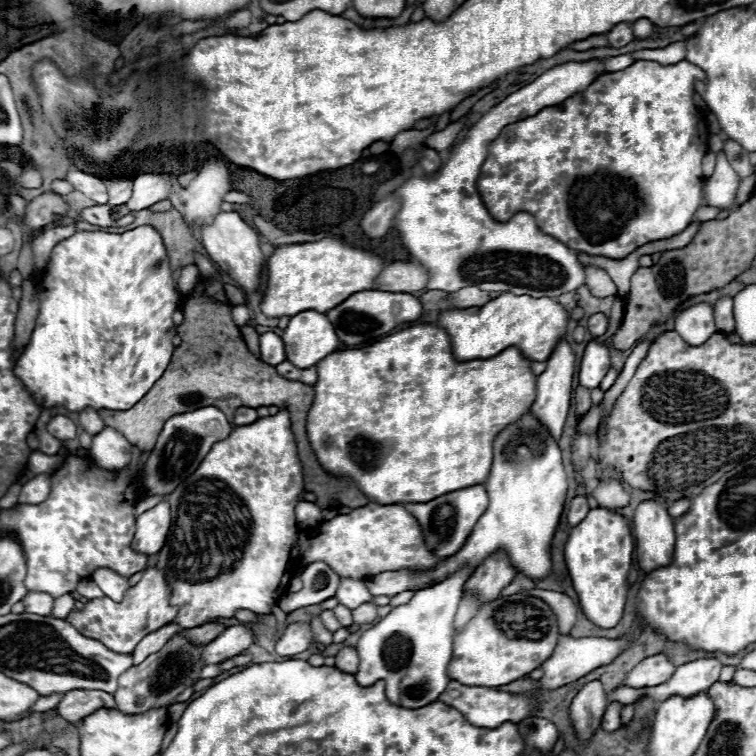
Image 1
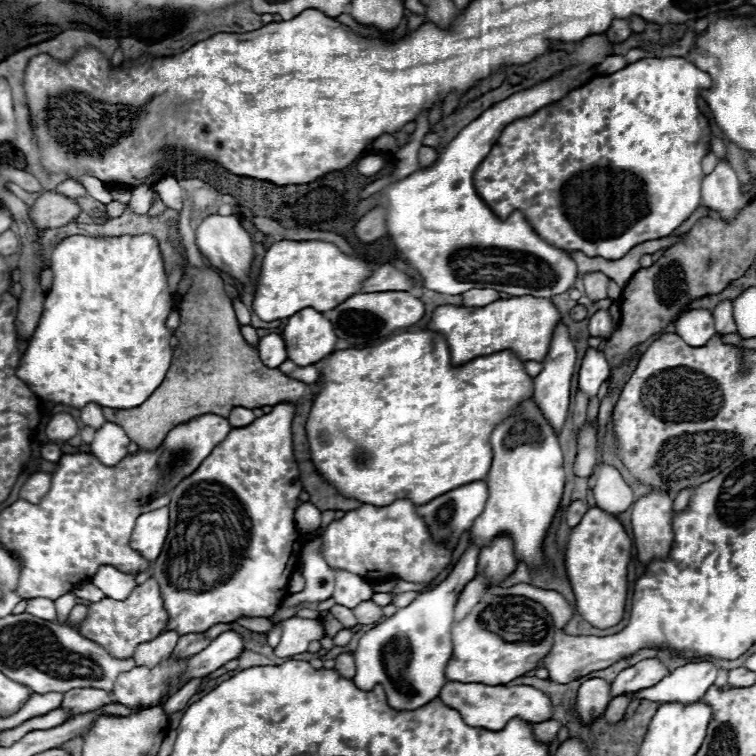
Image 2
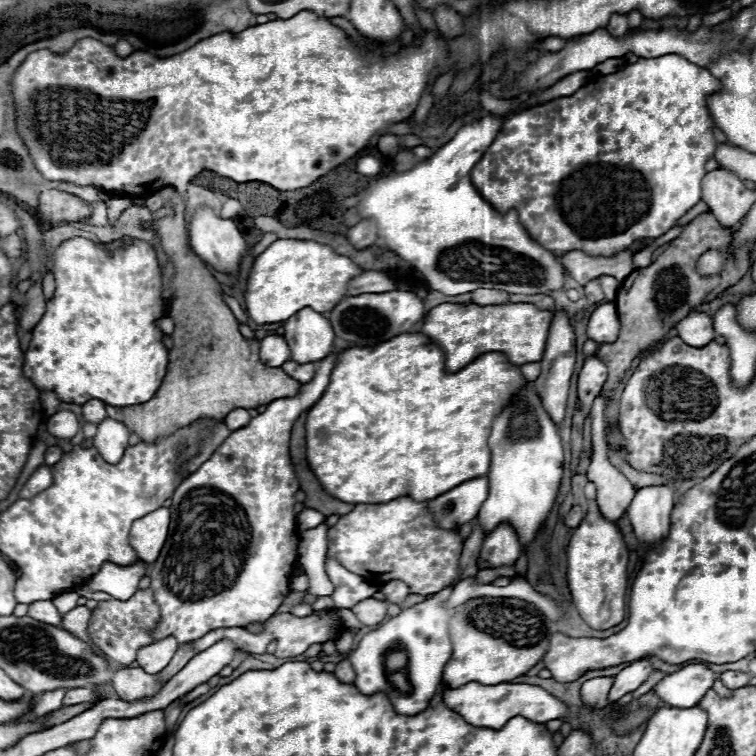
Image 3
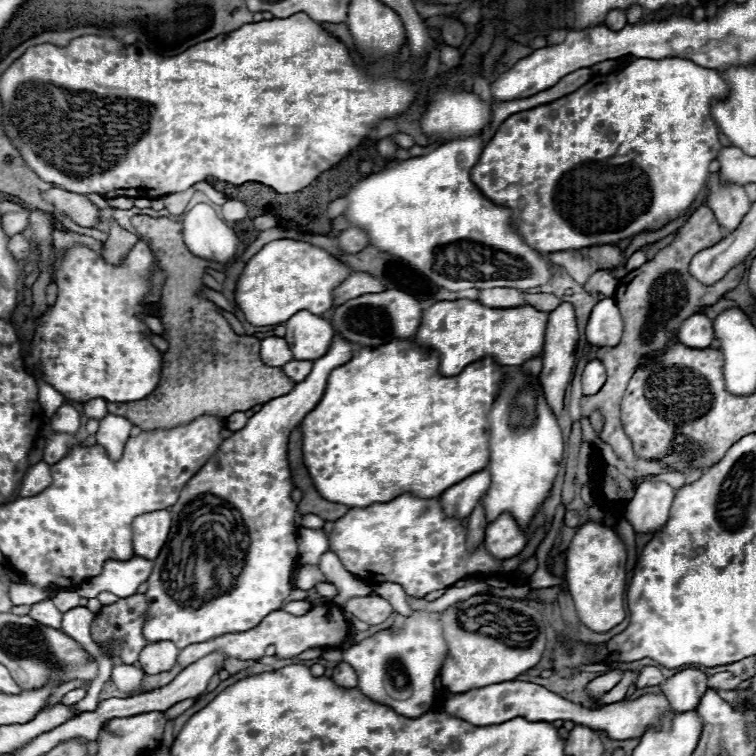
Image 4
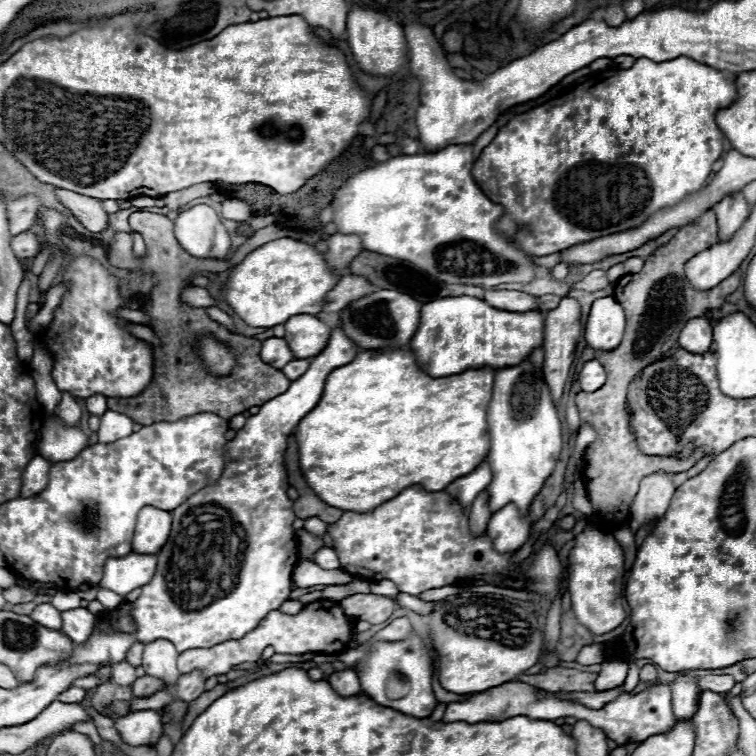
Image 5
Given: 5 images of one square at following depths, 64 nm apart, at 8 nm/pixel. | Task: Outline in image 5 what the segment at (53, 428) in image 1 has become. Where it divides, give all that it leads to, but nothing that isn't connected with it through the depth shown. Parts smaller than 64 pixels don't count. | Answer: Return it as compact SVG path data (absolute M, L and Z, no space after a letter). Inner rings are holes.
M62 394L62 402L58 404L58 408L54 410L54 416L56 418L60 418L66 426L76 426L78 422L80 422L80 406L78 406L78 402L76 402L76 398L74 396L70 396L70 394Z

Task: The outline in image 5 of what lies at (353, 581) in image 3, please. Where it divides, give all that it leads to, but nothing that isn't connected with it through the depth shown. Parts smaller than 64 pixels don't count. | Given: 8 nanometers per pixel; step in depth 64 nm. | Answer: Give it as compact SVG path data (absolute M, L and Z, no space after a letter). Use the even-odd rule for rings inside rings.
M322 548L322 552L318 552L318 556L314 556L314 562L324 570L340 570L338 556L332 548Z

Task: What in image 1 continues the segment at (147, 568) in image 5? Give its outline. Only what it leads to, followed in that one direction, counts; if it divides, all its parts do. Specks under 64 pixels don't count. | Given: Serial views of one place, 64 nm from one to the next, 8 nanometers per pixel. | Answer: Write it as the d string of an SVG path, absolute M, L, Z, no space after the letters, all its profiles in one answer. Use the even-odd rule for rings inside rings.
M98 568L90 578L92 578L92 582L98 584L98 588L104 592L104 596L112 598L114 602L120 602L126 588L130 588L128 578L118 576L116 572L112 572L108 568Z

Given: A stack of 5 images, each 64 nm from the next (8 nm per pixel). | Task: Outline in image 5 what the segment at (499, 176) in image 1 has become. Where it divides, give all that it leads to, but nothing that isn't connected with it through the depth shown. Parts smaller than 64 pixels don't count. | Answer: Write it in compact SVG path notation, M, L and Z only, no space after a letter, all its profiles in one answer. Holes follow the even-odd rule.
M678 56L666 62L652 62L646 58L638 58L634 62L632 68L628 70L616 70L616 72L596 72L592 74L582 86L574 88L572 92L564 96L550 100L542 106L530 108L522 114L516 114L514 118L508 120L508 124L504 124L496 138L482 150L480 158L474 162L472 168L472 178L476 180L476 184L482 188L482 192L496 204L502 204L506 214L502 216L502 220L498 222L498 228L520 248L524 250L528 256L546 256L546 254L554 254L560 250L566 250L570 246L578 246L584 242L590 242L594 238L602 238L602 236L610 236L610 234L618 234L618 232L626 232L632 228L638 228L640 224L644 224L654 212L664 210L664 208L672 208L676 204L680 204L688 194L698 192L700 188L706 186L706 180L710 176L712 164L720 158L722 154L722 132L716 126L716 112L720 108L730 106L736 100L736 86L734 80L730 76L726 76L722 70L714 70L706 64L698 64L686 56Z

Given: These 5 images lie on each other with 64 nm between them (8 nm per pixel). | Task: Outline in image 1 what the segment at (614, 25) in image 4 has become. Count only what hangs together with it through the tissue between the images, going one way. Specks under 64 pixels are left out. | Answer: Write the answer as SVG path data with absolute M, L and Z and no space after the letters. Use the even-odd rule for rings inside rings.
M620 22L620 24L616 24L606 36L608 36L610 46L614 46L614 48L622 48L622 46L626 46L626 44L630 44L630 42L634 40L632 26L630 26L628 22Z

